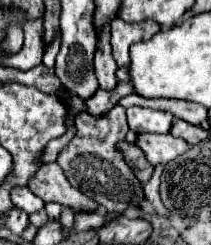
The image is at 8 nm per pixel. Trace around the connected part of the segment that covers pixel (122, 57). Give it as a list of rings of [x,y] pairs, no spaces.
[[[112,20],[112,54],[116,64],[128,66],[130,64],[130,54],[128,48],[134,42],[144,42],[150,40],[156,32],[160,31],[161,27],[154,20],[142,20],[136,24],[128,24],[124,20]]]

